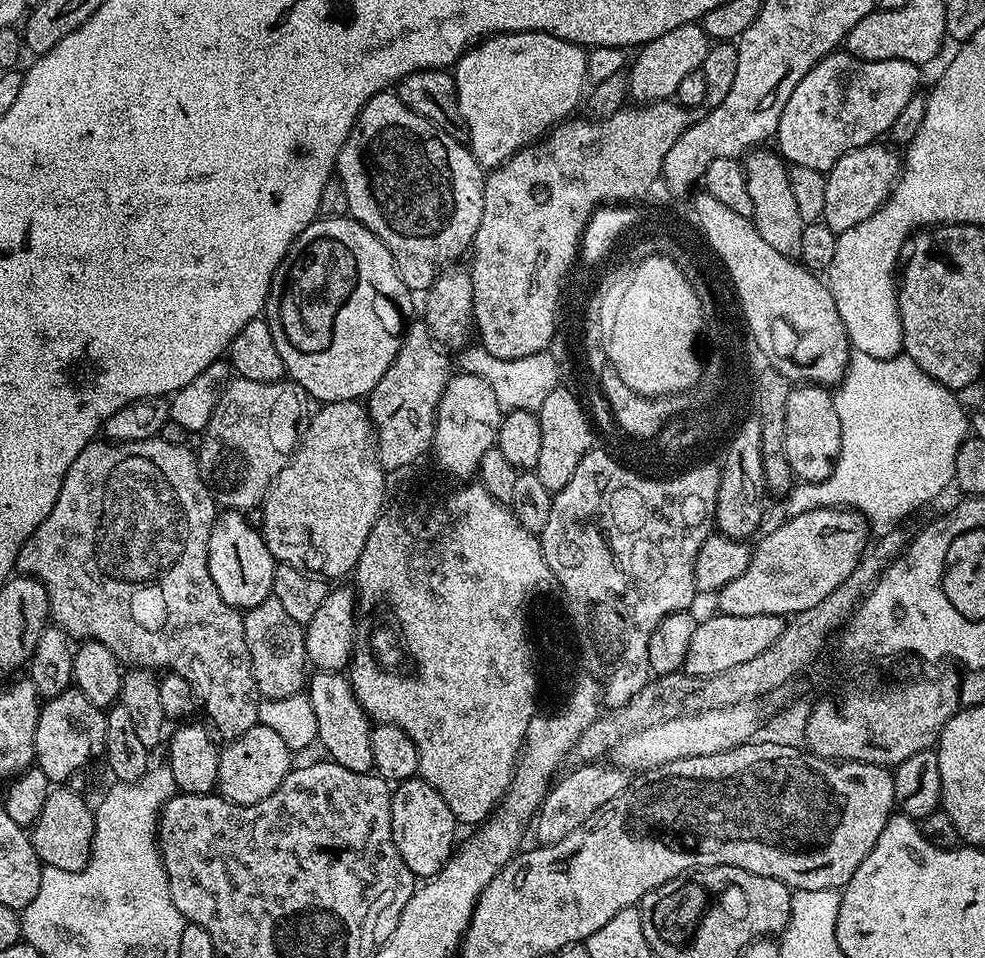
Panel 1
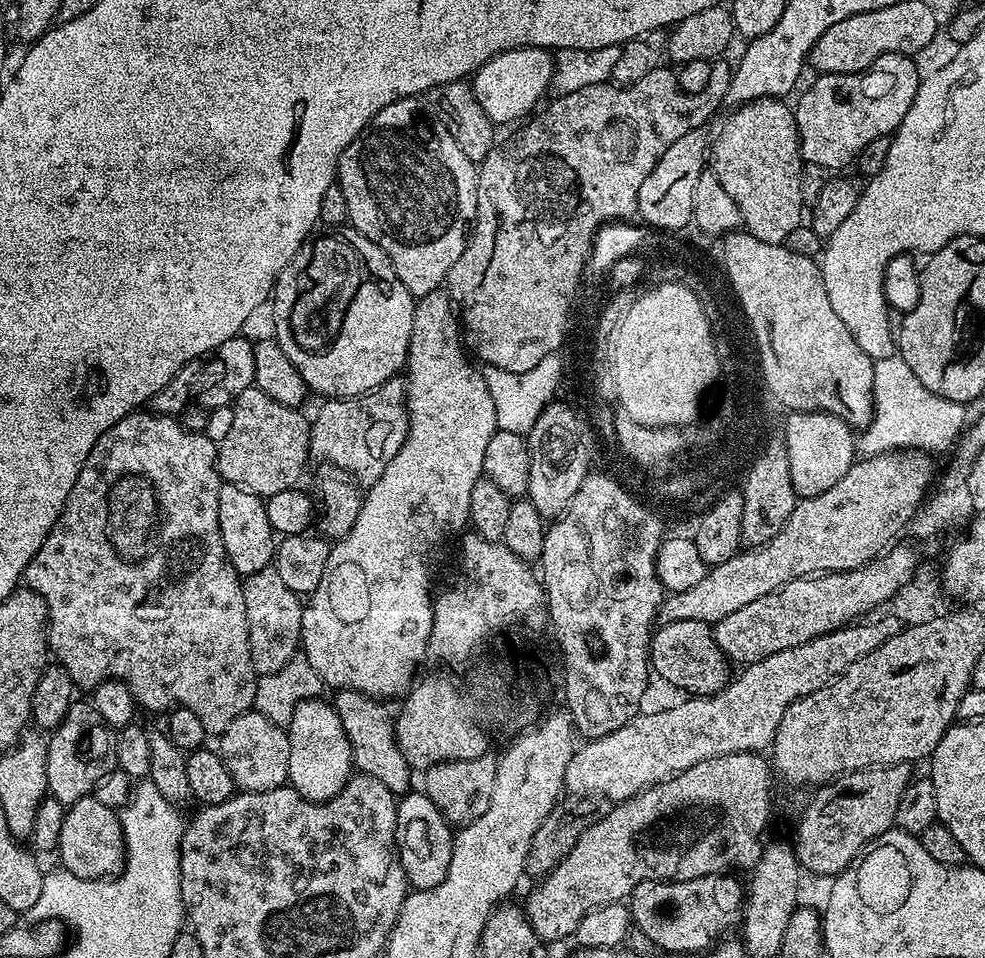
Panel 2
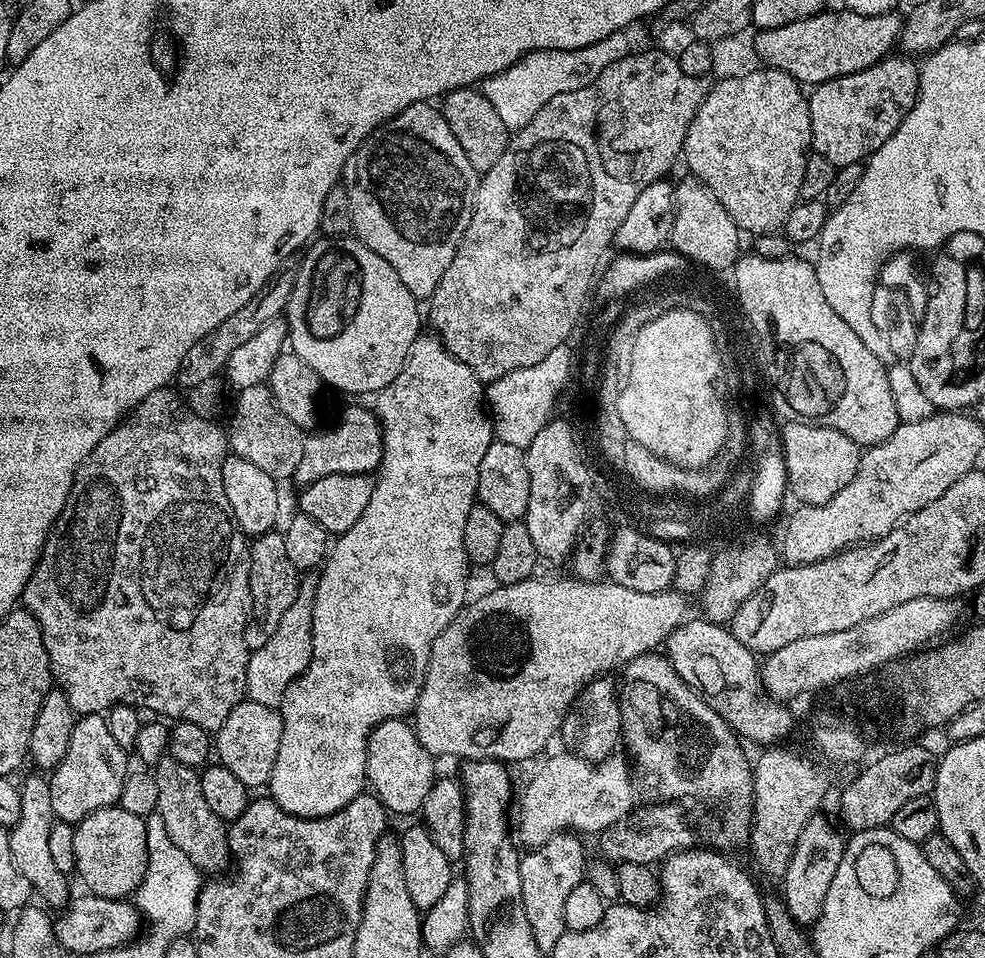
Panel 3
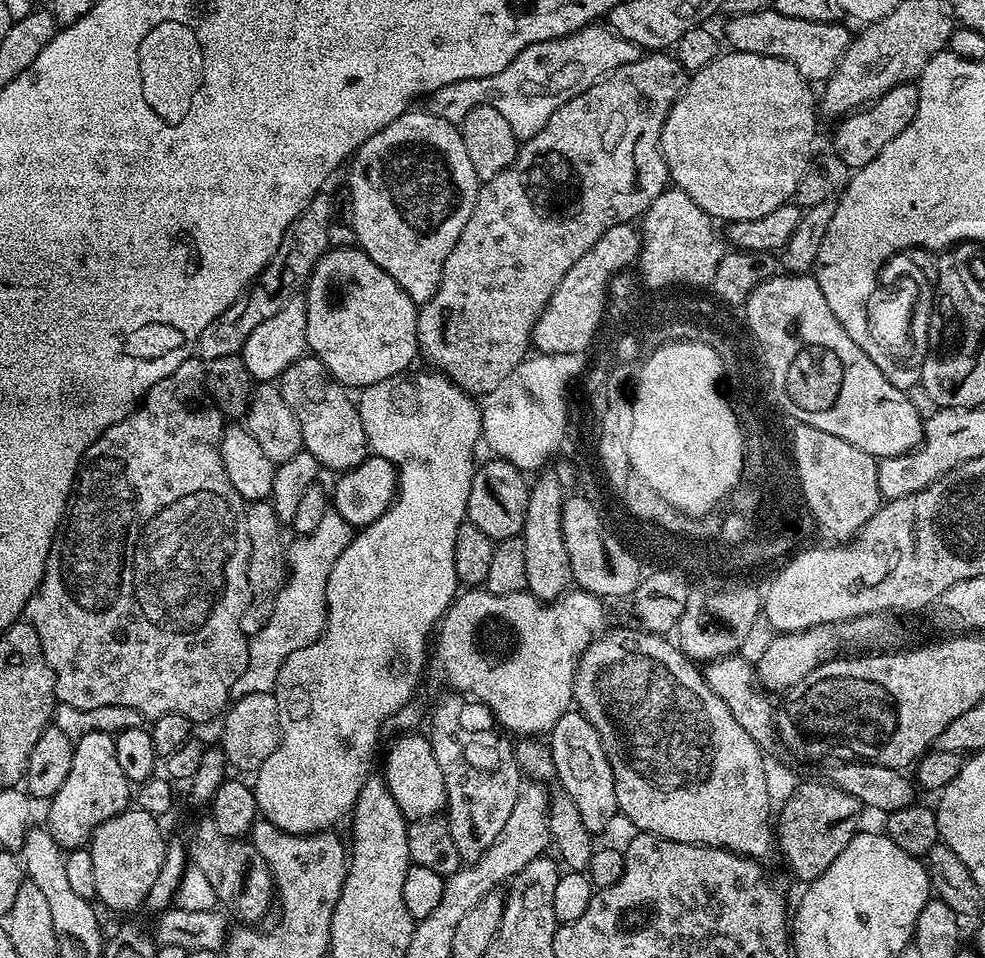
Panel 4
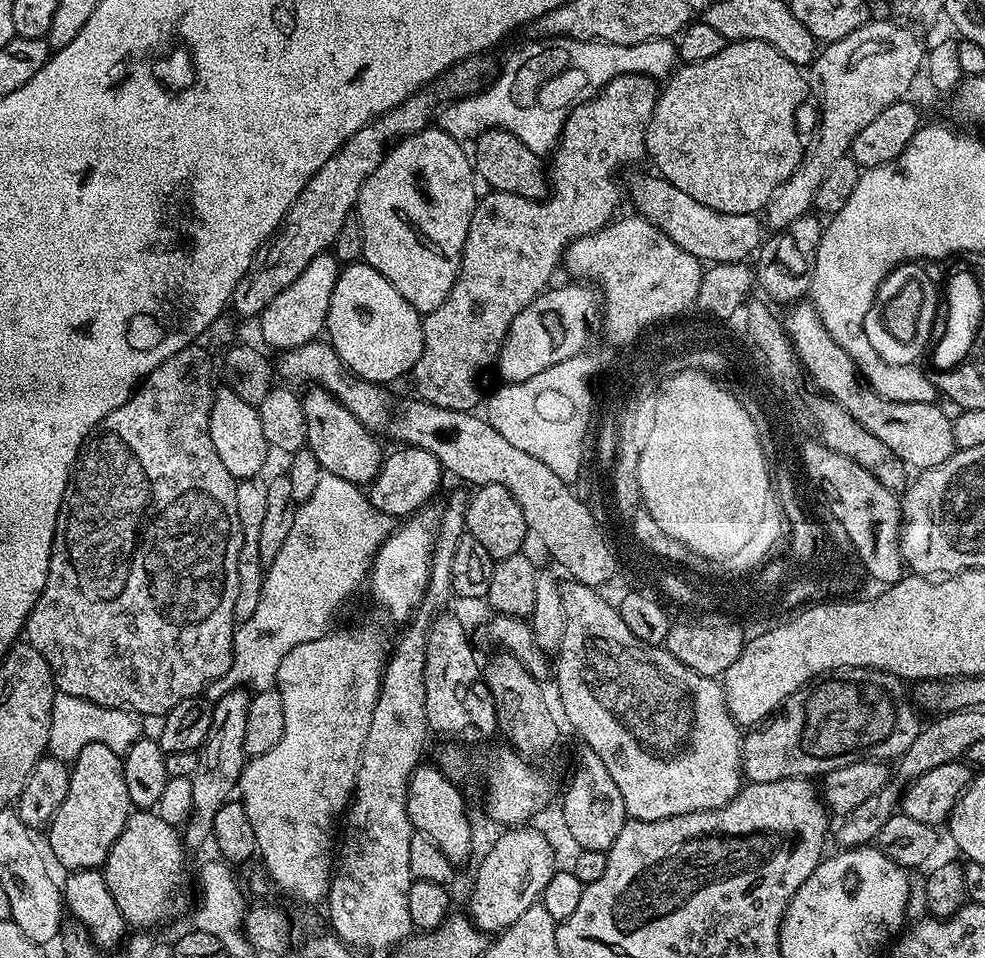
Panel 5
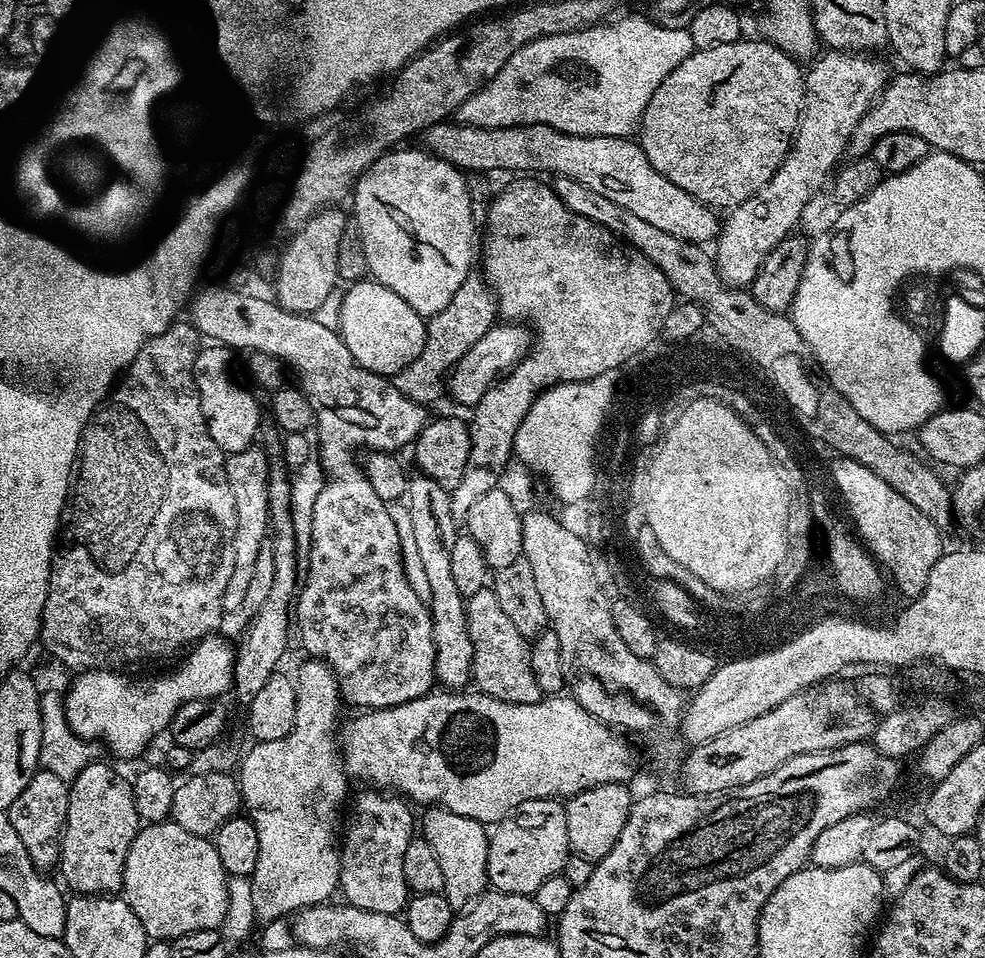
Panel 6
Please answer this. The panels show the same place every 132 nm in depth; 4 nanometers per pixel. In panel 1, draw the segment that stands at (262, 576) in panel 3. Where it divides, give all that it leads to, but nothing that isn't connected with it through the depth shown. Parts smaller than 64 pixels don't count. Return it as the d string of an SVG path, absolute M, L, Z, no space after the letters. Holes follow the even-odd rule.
M274 595L258 602L243 613L246 650L250 654L250 670L256 691L263 699L290 698L306 688L304 664L309 663L304 645L304 628L286 614L282 602Z

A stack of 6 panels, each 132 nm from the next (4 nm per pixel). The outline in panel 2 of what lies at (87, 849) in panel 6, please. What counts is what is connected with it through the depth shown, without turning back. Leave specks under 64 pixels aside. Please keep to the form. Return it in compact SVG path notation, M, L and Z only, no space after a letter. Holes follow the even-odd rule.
M74 702L66 718L57 728L51 729L46 758L47 795L62 805L69 805L83 796L90 796L106 777L117 769L116 732L104 723L102 714L91 702Z

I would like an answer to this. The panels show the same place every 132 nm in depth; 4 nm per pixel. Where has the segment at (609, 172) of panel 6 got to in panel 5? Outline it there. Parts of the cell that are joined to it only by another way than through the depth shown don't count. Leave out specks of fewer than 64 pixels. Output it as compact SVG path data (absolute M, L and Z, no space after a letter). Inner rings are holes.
M636 176L632 180L632 204L637 213L649 220L662 234L670 238L686 254L694 254L701 262L713 264L739 264L755 257L766 239L766 224L757 213L722 214L702 206L683 190L678 190L663 176ZM752 256L752 257L748 257Z

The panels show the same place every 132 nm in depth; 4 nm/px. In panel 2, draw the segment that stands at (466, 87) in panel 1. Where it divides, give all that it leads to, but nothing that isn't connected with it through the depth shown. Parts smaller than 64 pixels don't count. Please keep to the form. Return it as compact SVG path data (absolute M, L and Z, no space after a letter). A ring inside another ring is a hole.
M547 48L506 50L490 58L490 62L486 62L474 73L470 80L472 92L478 98L482 110L492 119L493 125L515 125L537 107L535 104L543 98L544 91L549 91L553 67L554 56Z

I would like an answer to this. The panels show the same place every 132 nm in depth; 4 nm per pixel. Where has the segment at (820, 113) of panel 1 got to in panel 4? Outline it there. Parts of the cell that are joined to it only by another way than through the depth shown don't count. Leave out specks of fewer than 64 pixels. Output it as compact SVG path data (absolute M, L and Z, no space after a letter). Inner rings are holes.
M909 82L894 86L886 94L882 94L877 100L871 101L867 106L853 111L843 117L832 136L831 151L836 153L842 162L846 162L849 170L865 168L910 122L914 122L914 114L918 114L918 87L915 83Z

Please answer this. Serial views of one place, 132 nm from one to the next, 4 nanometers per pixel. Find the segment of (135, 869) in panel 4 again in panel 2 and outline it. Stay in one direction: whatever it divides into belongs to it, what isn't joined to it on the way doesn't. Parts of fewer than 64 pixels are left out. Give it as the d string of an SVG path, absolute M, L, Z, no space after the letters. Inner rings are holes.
M93 794L67 805L58 857L63 871L83 880L111 878L124 869L124 831L117 809L103 805Z

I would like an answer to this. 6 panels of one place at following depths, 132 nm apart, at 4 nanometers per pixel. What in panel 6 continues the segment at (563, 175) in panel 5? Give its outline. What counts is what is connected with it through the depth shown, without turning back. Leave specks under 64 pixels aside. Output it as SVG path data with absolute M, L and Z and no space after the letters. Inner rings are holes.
M473 274L466 278L458 294L454 296L450 306L442 310L430 320L430 346L413 364L406 366L398 375L391 377L392 384L410 402L421 406L429 406L446 392L446 381L449 372L455 368L456 363L471 350L476 342L492 325L497 323L498 307L496 295L483 275Z

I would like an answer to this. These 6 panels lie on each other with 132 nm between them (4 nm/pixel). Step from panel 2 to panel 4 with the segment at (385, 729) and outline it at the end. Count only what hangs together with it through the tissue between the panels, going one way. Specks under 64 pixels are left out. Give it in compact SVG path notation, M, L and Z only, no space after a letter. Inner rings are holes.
M400 734L388 748L388 757L384 760L382 775L390 794L394 794L394 802L398 802L398 810L402 810L405 820L421 820L431 816L440 816L445 811L446 782L442 778L442 770L438 767L438 758L434 758L431 739L427 735Z

